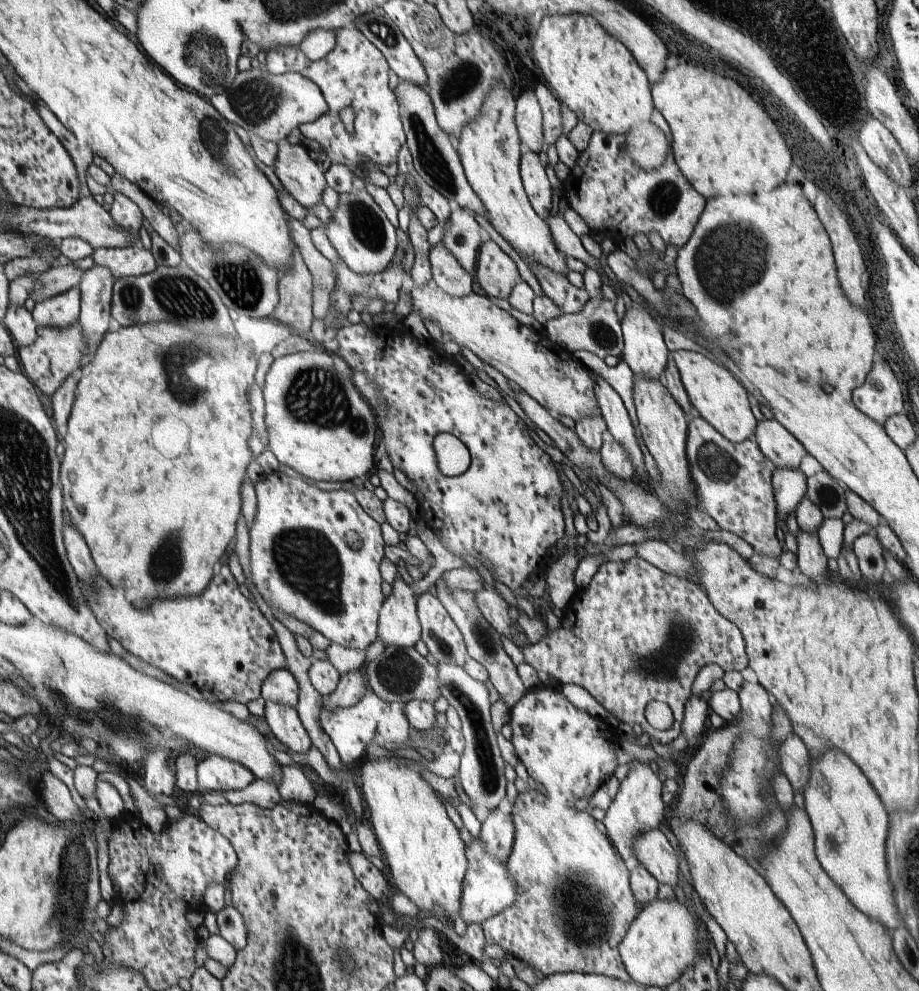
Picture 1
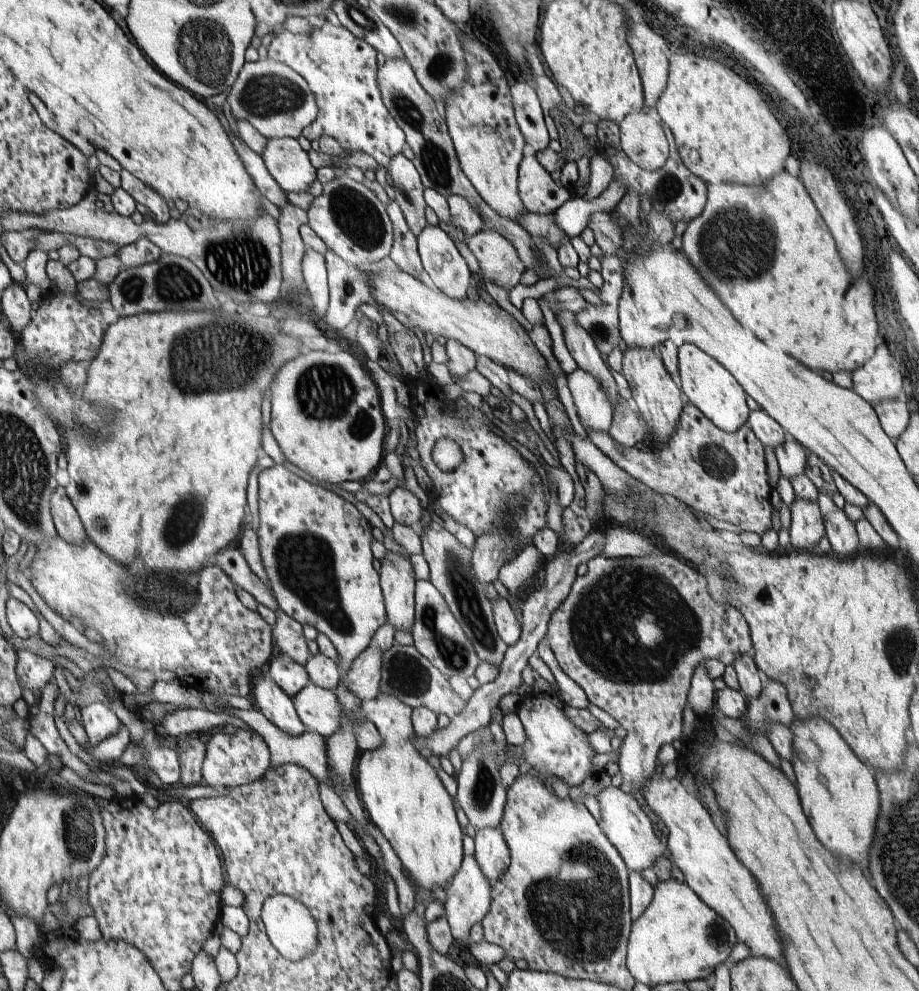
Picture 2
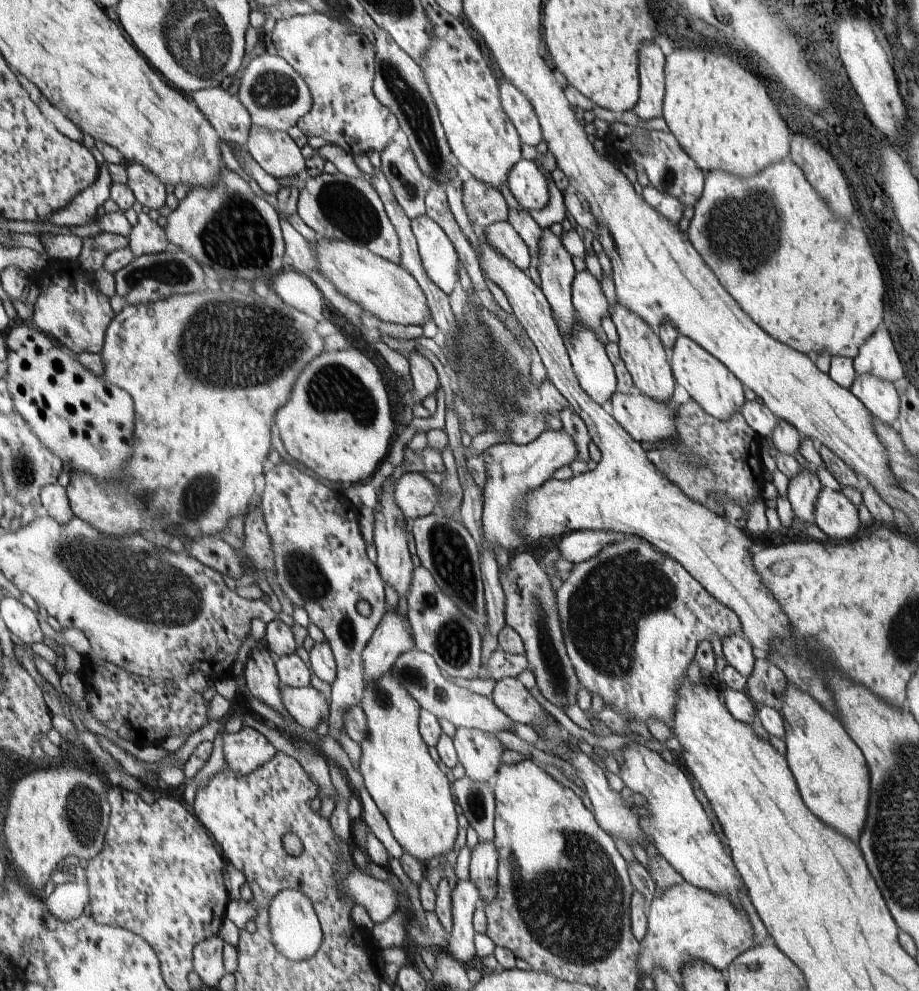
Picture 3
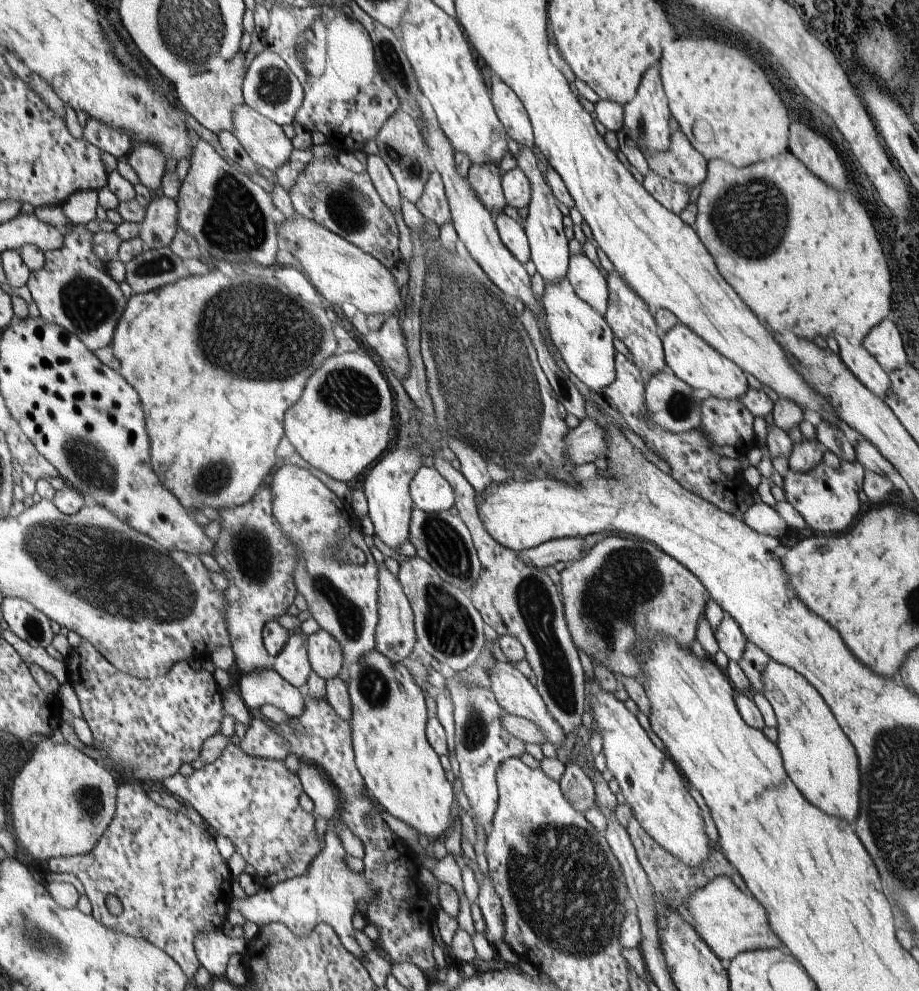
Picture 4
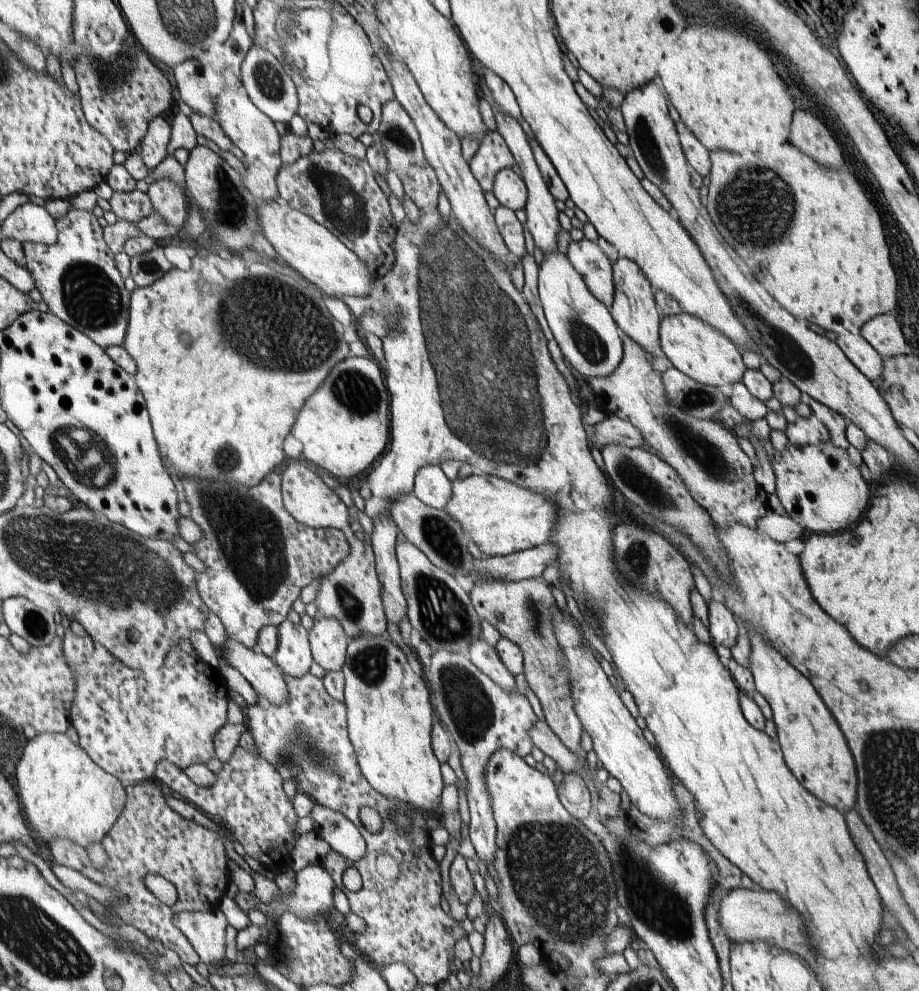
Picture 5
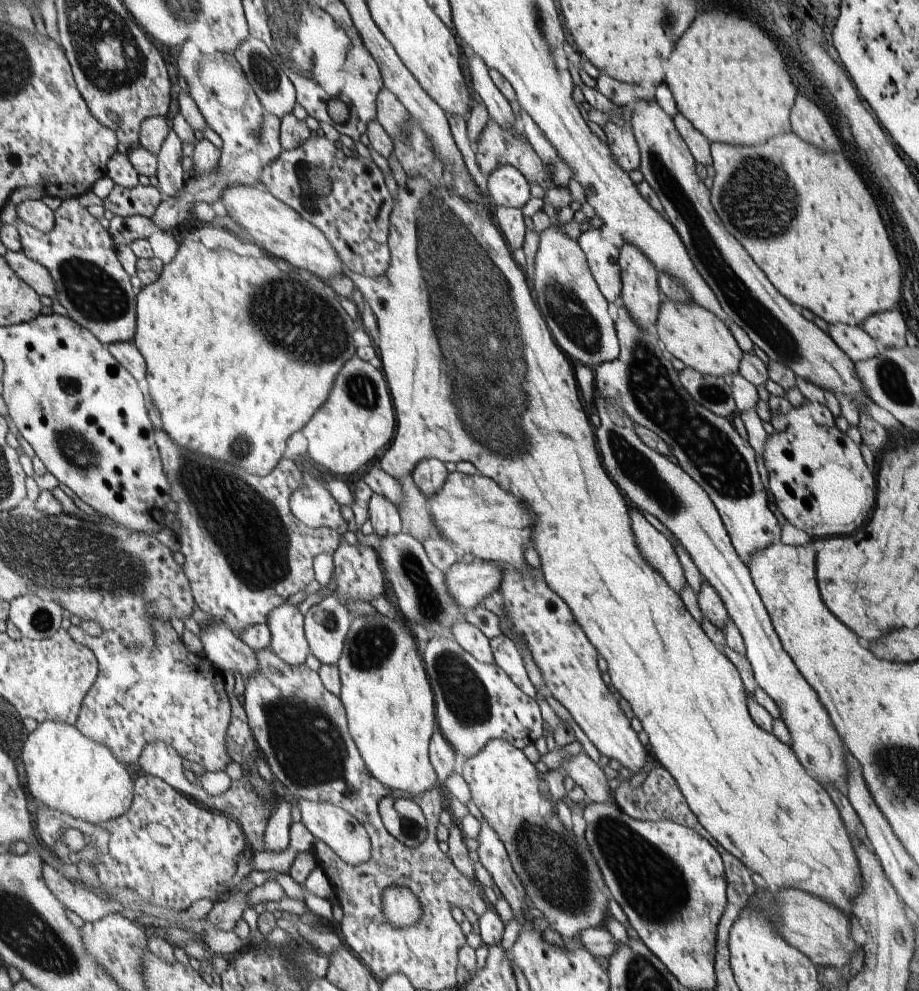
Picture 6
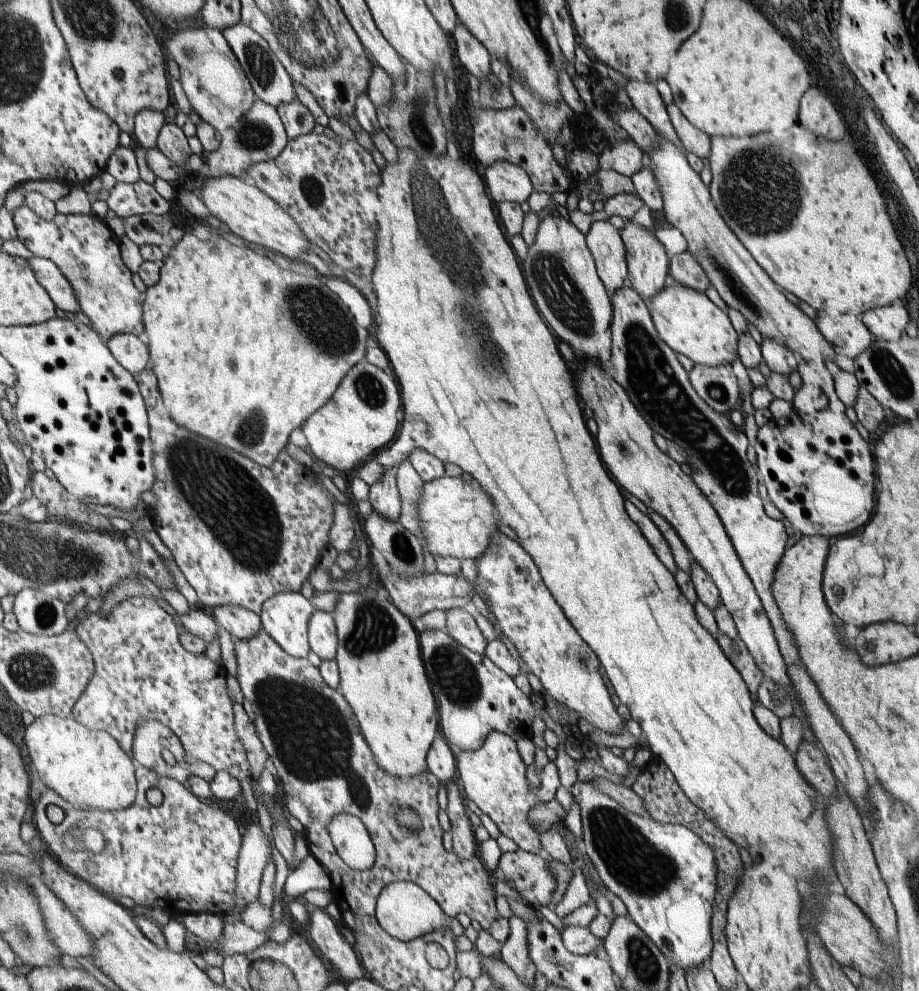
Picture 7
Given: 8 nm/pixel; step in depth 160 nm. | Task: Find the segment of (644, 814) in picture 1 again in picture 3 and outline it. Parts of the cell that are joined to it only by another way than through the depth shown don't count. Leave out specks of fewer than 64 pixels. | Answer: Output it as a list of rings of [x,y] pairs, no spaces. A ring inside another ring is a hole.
[[[624,538],[620,542],[613,542],[605,549],[602,549],[596,556],[579,562],[574,565],[573,569],[568,573],[568,577],[563,578],[563,584],[555,592],[557,596],[557,607],[563,632],[565,647],[568,656],[572,661],[579,684],[584,684],[591,692],[591,696],[599,694],[603,698],[603,702],[615,704],[622,711],[624,719],[635,716],[638,720],[647,725],[649,718],[656,717],[668,727],[677,705],[677,688],[686,678],[688,665],[695,658],[697,644],[699,642],[709,640],[712,634],[716,634],[721,640],[729,637],[731,634],[738,633],[744,637],[741,630],[741,622],[738,616],[726,608],[721,602],[718,602],[708,591],[679,563],[672,557],[665,555],[661,551],[655,549],[652,545],[640,540],[639,538]]]

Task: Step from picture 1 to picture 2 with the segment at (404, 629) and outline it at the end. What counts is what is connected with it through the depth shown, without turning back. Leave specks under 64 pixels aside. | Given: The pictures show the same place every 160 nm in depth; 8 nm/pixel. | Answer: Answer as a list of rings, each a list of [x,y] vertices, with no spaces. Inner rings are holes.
[[[387,550],[384,559],[381,560],[379,579],[381,584],[381,589],[384,597],[384,604],[387,612],[387,620],[392,623],[395,630],[399,628],[405,628],[410,630],[415,621],[415,572],[411,563],[411,560],[392,550]]]

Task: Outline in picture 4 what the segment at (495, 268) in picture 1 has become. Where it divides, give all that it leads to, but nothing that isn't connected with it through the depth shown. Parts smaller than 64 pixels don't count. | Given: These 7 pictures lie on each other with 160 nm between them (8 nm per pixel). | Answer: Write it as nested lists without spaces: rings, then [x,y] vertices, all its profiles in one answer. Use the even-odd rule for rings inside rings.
[[[500,212],[495,221],[502,242],[524,265],[531,259],[531,250],[524,227],[506,213]]]

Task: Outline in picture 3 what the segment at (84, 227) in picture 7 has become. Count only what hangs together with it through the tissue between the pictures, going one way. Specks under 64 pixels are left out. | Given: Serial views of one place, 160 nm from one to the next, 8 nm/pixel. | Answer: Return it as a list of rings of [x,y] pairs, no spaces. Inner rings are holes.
[[[51,260],[37,277],[40,293],[30,323],[74,354],[100,353],[109,322],[115,317],[110,298],[93,285],[92,274],[78,262]]]

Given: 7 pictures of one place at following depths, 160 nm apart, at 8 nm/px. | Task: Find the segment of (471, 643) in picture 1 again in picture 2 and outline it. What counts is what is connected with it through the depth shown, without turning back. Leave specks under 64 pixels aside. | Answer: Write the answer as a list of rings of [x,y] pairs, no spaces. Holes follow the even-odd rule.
[[[428,524],[421,535],[422,556],[429,566],[429,581],[442,594],[450,612],[458,620],[470,642],[474,645],[479,660],[500,666],[507,644],[500,638],[495,627],[492,602],[484,586],[471,567],[473,550],[462,545],[454,534],[442,525]]]

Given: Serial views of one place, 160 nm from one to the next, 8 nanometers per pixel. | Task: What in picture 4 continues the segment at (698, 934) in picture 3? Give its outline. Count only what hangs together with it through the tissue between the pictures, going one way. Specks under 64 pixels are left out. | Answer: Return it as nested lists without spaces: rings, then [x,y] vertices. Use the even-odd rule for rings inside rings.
[[[730,876],[713,878],[706,886],[695,891],[687,901],[683,915],[724,963],[744,951],[786,950],[786,946],[769,925],[767,910],[756,898],[742,893]]]

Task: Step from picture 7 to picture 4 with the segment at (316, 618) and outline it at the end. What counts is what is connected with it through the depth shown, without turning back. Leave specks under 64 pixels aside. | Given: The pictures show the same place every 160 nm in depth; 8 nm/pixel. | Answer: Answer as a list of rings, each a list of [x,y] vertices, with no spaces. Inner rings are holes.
[[[320,629],[309,636],[309,655],[318,676],[328,680],[341,673],[344,657],[337,638],[327,630]]]

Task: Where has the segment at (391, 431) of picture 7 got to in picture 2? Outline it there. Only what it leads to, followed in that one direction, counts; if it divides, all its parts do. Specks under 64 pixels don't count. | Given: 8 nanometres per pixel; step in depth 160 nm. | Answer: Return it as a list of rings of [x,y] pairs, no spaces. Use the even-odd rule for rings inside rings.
[[[309,351],[282,366],[272,384],[271,431],[286,460],[318,480],[337,485],[350,480],[369,480],[382,464],[388,421],[382,414],[379,389],[368,369],[350,354]]]

